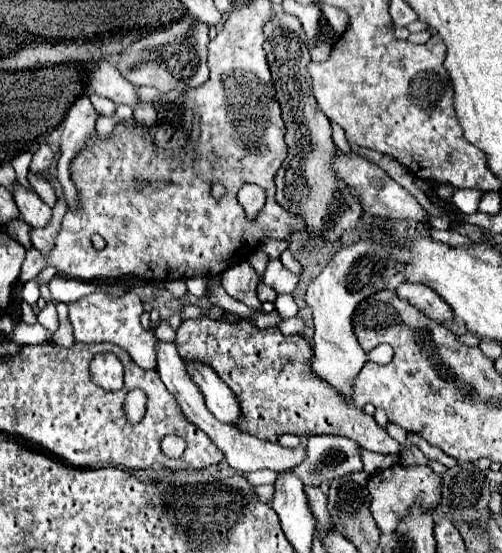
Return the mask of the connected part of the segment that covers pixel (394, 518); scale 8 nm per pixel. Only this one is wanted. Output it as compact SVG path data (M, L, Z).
M394 465L390 469L372 475L368 481L368 491L372 495L370 511L374 515L374 521L382 533L390 535L394 533L398 521L408 513L408 507L414 501L422 499L424 509L436 509L436 505L440 503L440 477L428 465L414 465L414 467Z

